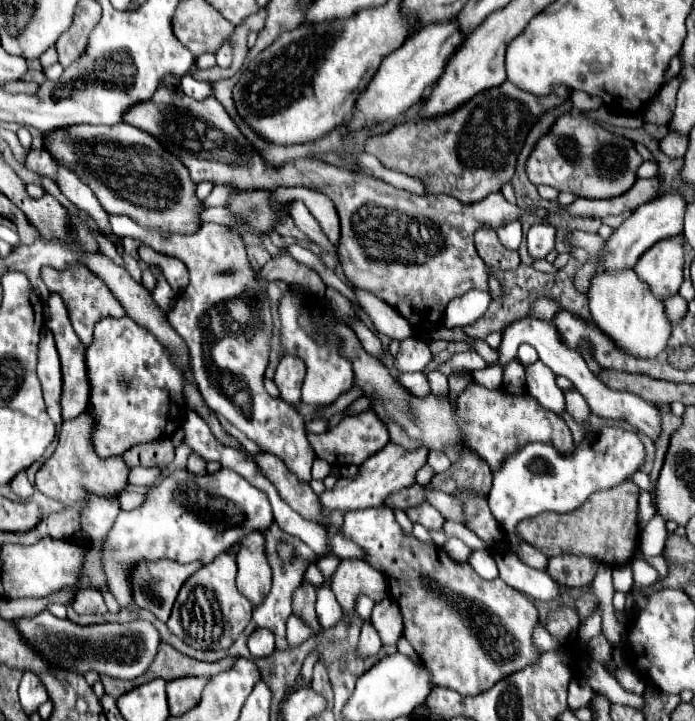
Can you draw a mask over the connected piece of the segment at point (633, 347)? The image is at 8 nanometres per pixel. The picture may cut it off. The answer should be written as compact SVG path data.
M625 270L623 274L597 274L591 280L587 296L591 320L621 352L633 358L657 358L667 348L671 326L663 314L663 302L653 298L633 270Z

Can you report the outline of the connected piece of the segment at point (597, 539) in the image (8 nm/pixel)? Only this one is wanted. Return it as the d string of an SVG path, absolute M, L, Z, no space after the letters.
M627 480L609 490L591 494L589 500L573 512L543 512L539 516L525 518L517 524L517 534L541 550L547 558L557 556L559 552L573 552L589 554L605 564L619 566L621 562L629 562L633 558L637 540L637 494L639 486Z

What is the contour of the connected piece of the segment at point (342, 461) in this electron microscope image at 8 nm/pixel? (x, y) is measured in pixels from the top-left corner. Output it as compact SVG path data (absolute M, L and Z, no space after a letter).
M365 410L355 416L345 416L335 428L331 428L323 434L309 434L307 438L315 450L315 456L327 460L331 466L337 466L337 468L349 466L349 464L361 466L361 462L365 462L365 458L377 454L389 442L385 424L377 418L377 414L373 414L373 410Z

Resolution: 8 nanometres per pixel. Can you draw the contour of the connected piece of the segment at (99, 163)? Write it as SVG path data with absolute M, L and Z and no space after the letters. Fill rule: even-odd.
M75 124L43 134L49 154L85 182L105 212L129 214L145 228L193 234L199 228L199 200L185 166L153 136L129 124Z

